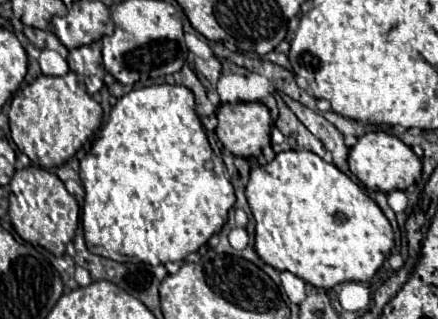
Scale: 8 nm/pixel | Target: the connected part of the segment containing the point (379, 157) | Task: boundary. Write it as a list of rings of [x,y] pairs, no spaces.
[[[372,131],[358,139],[358,143],[350,149],[350,171],[358,177],[358,181],[368,191],[396,191],[396,189],[408,189],[416,179],[422,175],[422,161],[420,157],[398,137],[384,133],[384,131]]]

